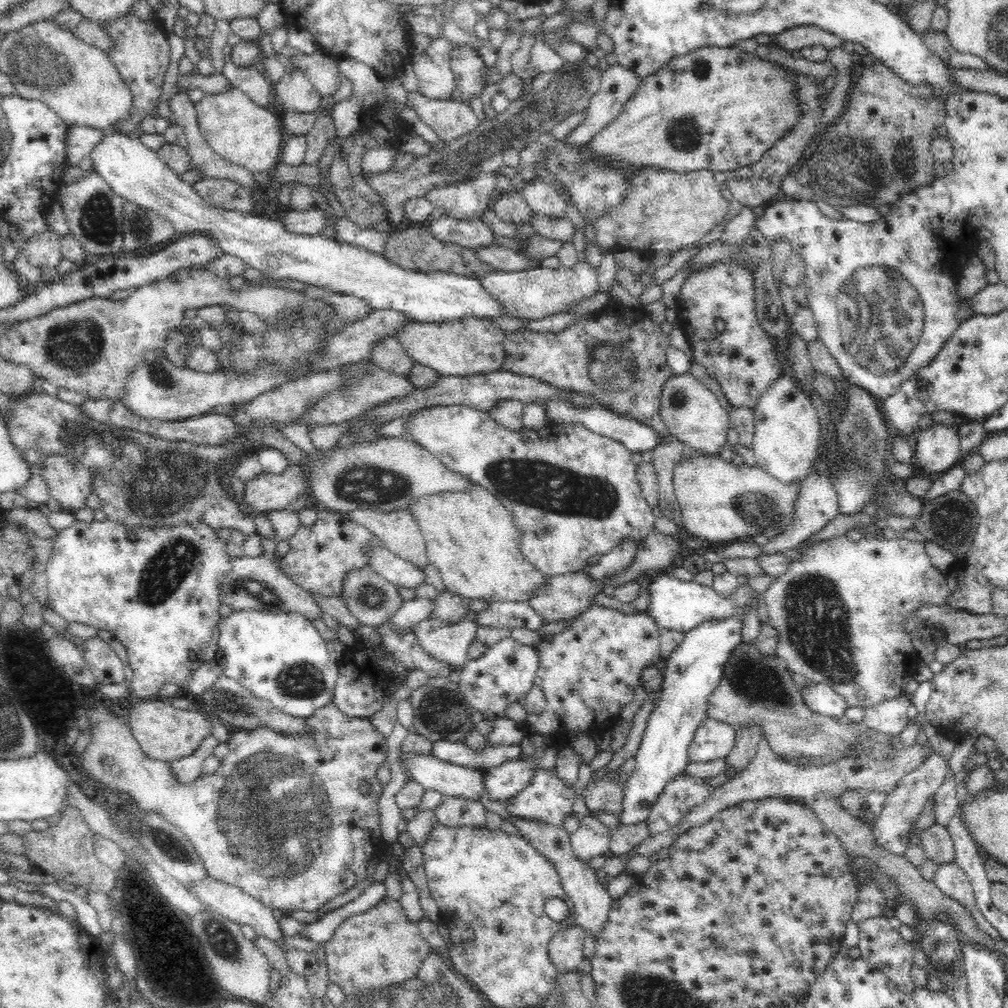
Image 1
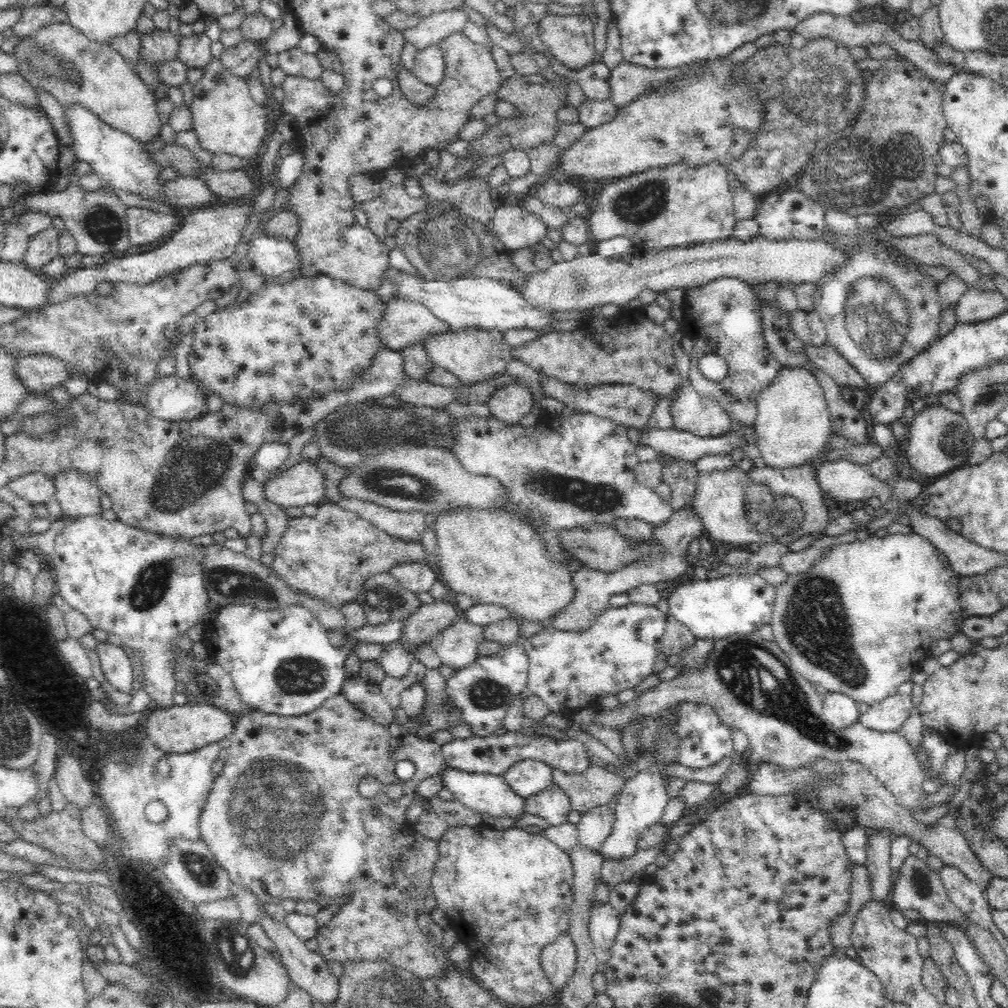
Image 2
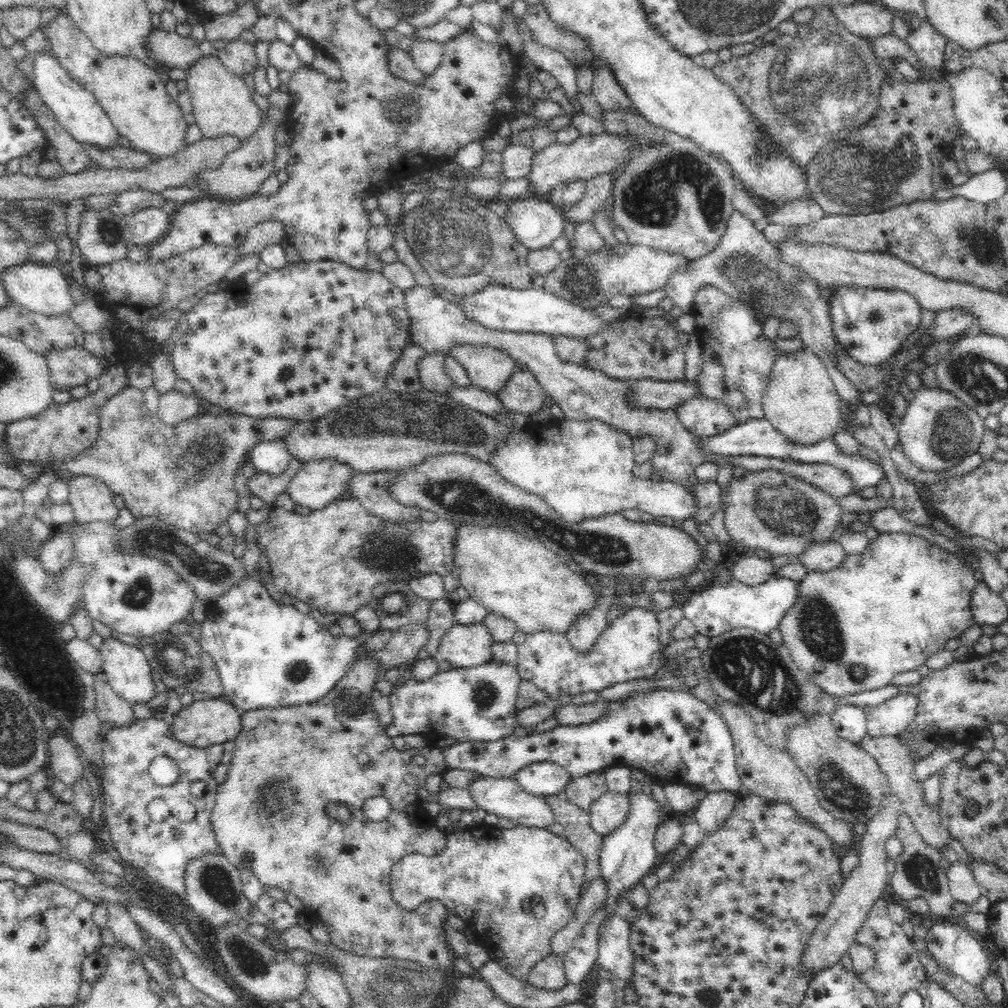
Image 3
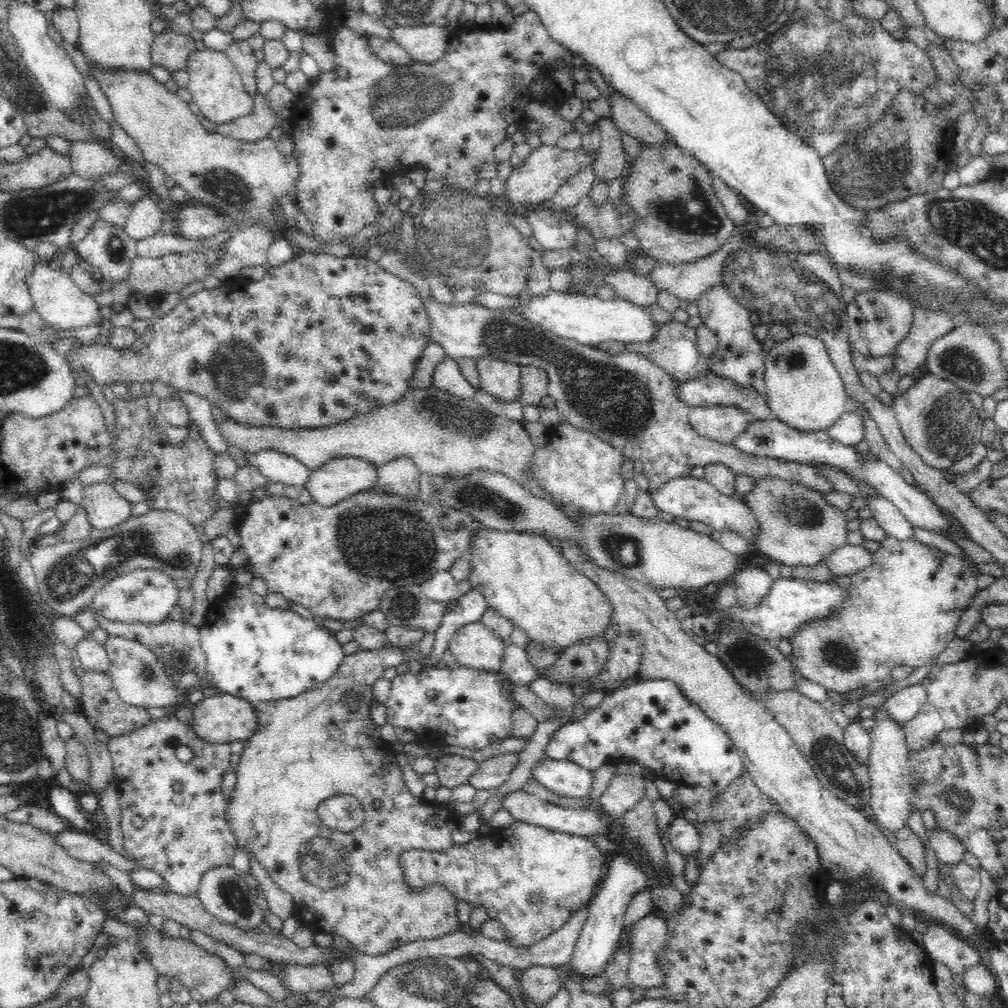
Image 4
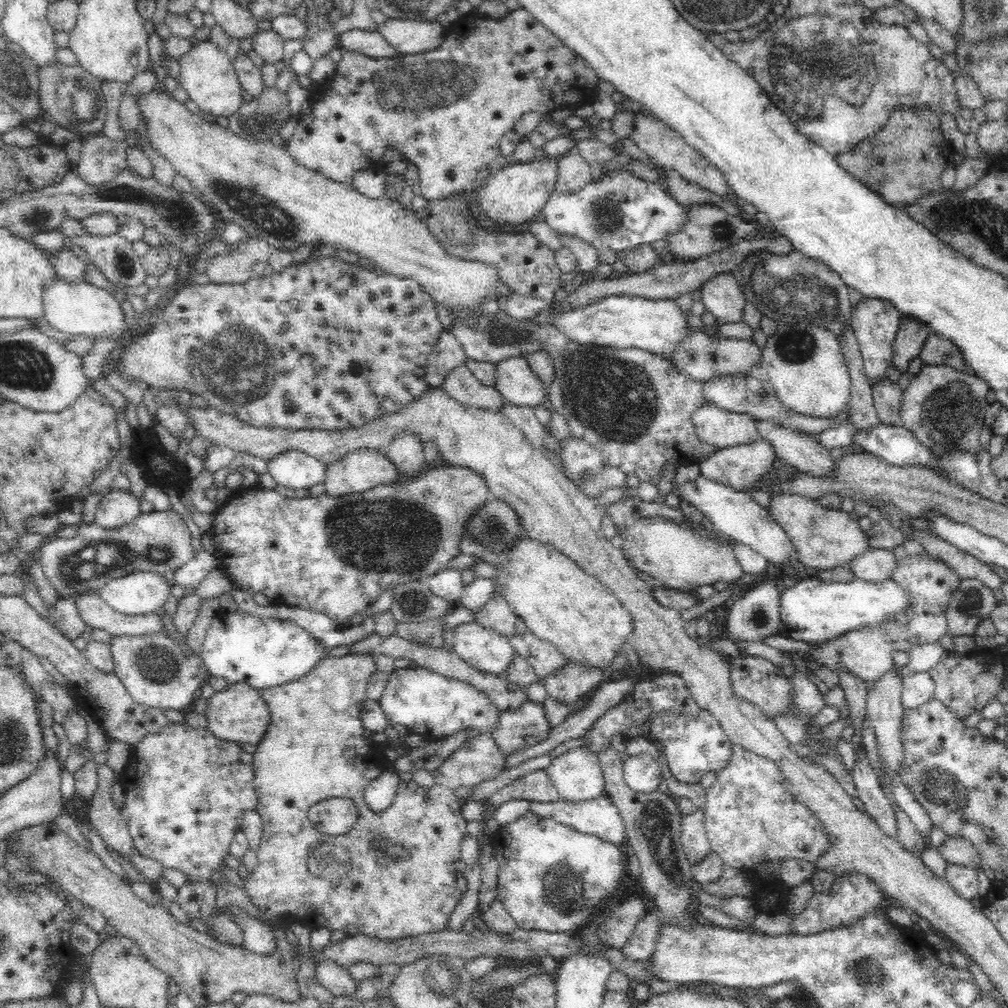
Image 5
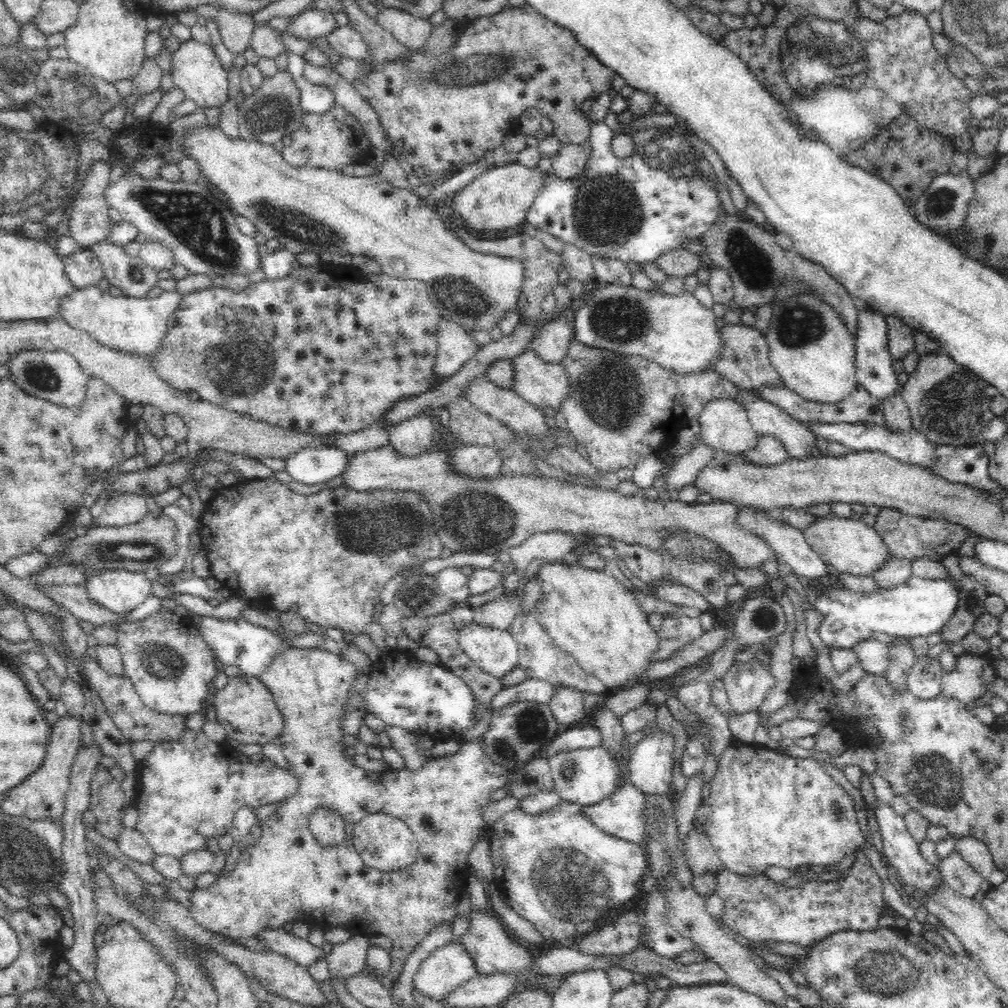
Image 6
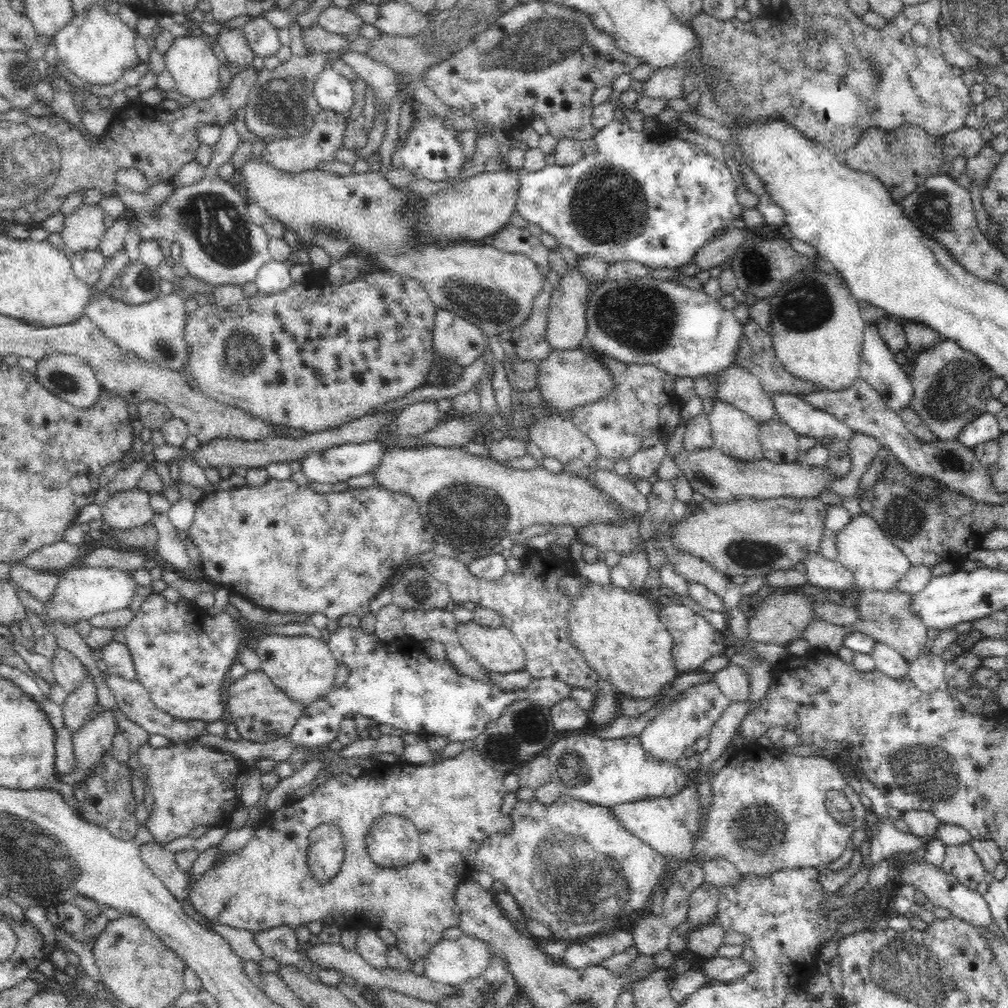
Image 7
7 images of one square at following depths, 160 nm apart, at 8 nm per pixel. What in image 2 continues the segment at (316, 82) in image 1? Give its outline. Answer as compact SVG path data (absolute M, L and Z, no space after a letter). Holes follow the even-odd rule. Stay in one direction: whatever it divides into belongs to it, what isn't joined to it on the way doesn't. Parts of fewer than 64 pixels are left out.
M297 47L278 54L279 68L287 76L300 76L310 80L321 79L325 69L315 55L306 54Z

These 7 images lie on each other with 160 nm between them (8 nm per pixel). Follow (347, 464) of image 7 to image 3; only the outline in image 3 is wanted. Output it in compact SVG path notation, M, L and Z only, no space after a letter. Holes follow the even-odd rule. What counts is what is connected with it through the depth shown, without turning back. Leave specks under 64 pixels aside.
M283 440L263 441L252 448L248 460L258 473L280 476L288 470L291 459Z

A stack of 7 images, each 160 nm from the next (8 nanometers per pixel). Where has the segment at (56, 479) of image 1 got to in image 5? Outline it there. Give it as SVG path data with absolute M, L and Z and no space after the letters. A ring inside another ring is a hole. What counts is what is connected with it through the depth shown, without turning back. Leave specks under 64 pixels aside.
M108 490L95 511L95 522L107 529L118 528L132 522L140 513L141 500L129 491Z

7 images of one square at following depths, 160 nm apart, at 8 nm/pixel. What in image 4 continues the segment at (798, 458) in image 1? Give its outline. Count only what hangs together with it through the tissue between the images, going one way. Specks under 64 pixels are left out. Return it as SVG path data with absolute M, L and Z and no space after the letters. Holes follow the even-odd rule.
M792 334L786 340L776 341L766 353L764 376L768 408L774 419L800 432L828 431L849 410L850 399L843 379L832 364L824 341L818 336Z

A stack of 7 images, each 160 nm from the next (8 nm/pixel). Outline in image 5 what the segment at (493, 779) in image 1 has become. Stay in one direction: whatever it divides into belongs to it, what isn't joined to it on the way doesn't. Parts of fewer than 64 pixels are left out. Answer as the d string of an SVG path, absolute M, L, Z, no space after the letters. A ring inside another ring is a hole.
M586 748L560 754L545 768L550 780L566 802L594 800L606 795L599 755Z

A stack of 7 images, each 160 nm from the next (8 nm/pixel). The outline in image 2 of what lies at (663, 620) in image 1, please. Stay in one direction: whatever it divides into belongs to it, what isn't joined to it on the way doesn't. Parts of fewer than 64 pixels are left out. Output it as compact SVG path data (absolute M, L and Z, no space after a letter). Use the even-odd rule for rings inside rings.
M724 575L721 578L692 580L684 584L676 584L671 588L668 596L668 615L673 616L682 624L685 624L691 633L698 639L720 640L728 635L752 634L768 624L773 613L776 586L768 584L760 575L748 576Z

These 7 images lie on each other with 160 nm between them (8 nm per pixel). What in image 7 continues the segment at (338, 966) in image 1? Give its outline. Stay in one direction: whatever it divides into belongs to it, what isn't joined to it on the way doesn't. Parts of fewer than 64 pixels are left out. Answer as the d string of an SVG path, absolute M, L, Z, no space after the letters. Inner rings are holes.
M266 635L258 640L255 650L260 657L261 667L272 683L286 693L292 700L303 704L306 709L318 698L324 698L334 688L334 677L338 663L328 646L326 639L310 638L310 635L285 636ZM465 748L460 754L452 758L443 758L433 765L412 765L398 761L381 766L378 774L379 776L377 778L366 778L366 776L354 777L347 771L340 771L328 777L324 783L310 794L298 800L288 801L276 808L276 810L270 812L260 821L259 826L255 830L255 835L244 845L244 848L240 848L238 852L227 855L225 860L210 867L200 876L198 881L194 881L190 885L190 904L192 904L196 913L200 913L206 921L228 925L232 927L232 929L246 930L254 934L278 926L288 926L296 930L312 922L319 922L324 926L336 926L340 928L340 930L355 929L356 931L360 931L361 929L373 929L377 932L379 929L385 928L395 934L396 945L394 947L398 949L398 951L404 953L404 955L408 957L408 961L414 963L418 958L424 958L439 940L443 939L442 936L446 930L459 927L461 913L455 902L457 886L465 879L468 879L475 870L475 858L483 840L486 840L491 834L509 833L512 830L511 816L509 816L509 814L504 815L500 811L502 798L504 798L504 795L508 792L506 787L504 787L505 773L492 768L491 765L487 763L487 760L482 758L478 749ZM385 814L403 816L404 818L410 819L412 823L416 825L420 833L420 848L418 860L414 860L412 864L407 864L400 868L382 868L368 856L364 844L366 831L376 818L380 818ZM322 823L334 824L343 834L345 841L345 859L343 860L340 872L336 874L328 884L318 884L317 881L312 878L312 871L308 868L308 855L306 855L308 846L310 846L309 834L316 826Z

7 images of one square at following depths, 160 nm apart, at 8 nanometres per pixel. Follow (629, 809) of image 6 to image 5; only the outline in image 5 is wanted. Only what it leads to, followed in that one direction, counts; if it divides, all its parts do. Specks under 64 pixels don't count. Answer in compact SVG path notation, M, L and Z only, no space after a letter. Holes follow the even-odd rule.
M607 795L582 802L566 802L562 799L552 802L530 801L529 812L540 817L551 817L552 820L559 821L560 824L567 824L578 832L600 837L600 840L606 840L610 844L624 843L627 839L619 809Z

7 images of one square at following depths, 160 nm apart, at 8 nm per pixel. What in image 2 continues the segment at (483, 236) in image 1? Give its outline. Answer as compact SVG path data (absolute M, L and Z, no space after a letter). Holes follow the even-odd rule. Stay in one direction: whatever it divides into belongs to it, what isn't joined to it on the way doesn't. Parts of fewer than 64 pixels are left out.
M507 199L499 201L488 228L499 237L499 241L508 250L515 251L540 243L540 239L546 237L549 226L542 222L538 215L518 207Z

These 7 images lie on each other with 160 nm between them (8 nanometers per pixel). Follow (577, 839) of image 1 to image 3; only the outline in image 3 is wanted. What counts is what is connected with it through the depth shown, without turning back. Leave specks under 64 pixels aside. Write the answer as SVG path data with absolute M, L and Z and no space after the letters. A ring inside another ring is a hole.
M608 789L589 809L592 830L602 837L615 831L627 819L630 807L628 792L612 792Z

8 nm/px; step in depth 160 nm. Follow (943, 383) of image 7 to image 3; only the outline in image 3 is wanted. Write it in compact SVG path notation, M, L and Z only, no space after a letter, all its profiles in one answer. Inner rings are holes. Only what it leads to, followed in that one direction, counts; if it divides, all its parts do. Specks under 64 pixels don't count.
M922 387L907 408L906 416L896 425L899 442L908 460L923 472L945 472L977 453L986 430L984 419L951 392Z

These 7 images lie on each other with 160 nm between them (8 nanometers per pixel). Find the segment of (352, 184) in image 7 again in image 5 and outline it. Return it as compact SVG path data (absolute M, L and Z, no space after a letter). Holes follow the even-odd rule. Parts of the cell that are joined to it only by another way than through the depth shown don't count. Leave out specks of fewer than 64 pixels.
M152 89L147 93L142 93L138 98L138 108L140 109L140 118L147 124L146 128L147 137L150 142L150 146L160 152L164 158L171 162L173 169L176 173L181 174L184 178L189 180L189 185L192 186L192 190L200 195L200 198L204 202L210 202L216 206L218 214L221 218L227 221L232 221L241 226L250 237L260 237L265 240L271 247L279 249L296 250L300 244L313 244L316 246L316 242L322 240L322 245L330 244L330 246L338 246L339 250L352 250L352 252L358 252L360 257L370 258L374 266L398 276L400 278L415 280L419 285L425 288L425 291L434 298L434 302L440 302L443 306L450 306L450 308L474 308L478 306L478 302L482 302L484 298L488 296L496 296L496 284L499 279L499 268L495 267L495 264L486 264L480 260L462 260L461 258L452 258L444 252L444 248L440 246L438 238L434 238L434 233L430 234L430 230L426 226L427 221L423 218L416 218L412 210L404 210L398 202L394 200L386 200L386 198L366 198L364 194L358 192L352 184L342 184L336 180L330 180L327 176L324 176L322 172L316 172L309 168L302 167L300 164L288 154L284 146L275 145L271 140L262 142L252 142L245 138L232 134L228 129L217 125L216 122L206 122L199 112L193 112L188 109L183 102L178 101L172 97L168 91L158 92L156 89Z

